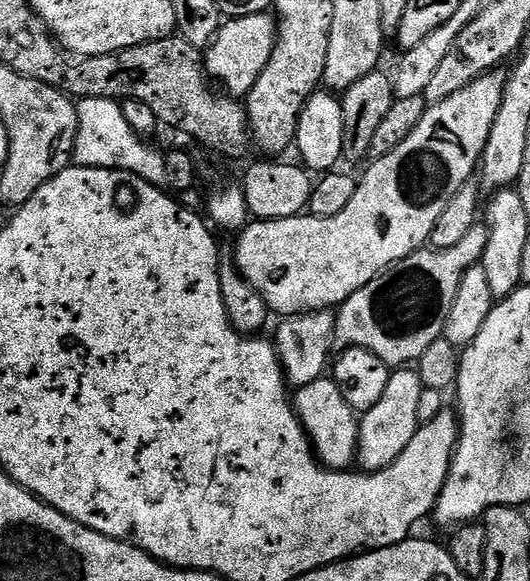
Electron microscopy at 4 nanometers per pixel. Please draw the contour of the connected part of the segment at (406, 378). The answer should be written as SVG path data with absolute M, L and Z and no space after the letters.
M408 366L395 369L382 398L366 413L359 417L360 444L356 447L356 458L359 467L366 472L380 472L390 466L410 446L414 434L422 421L418 418L418 402L425 387L420 381L420 373Z

